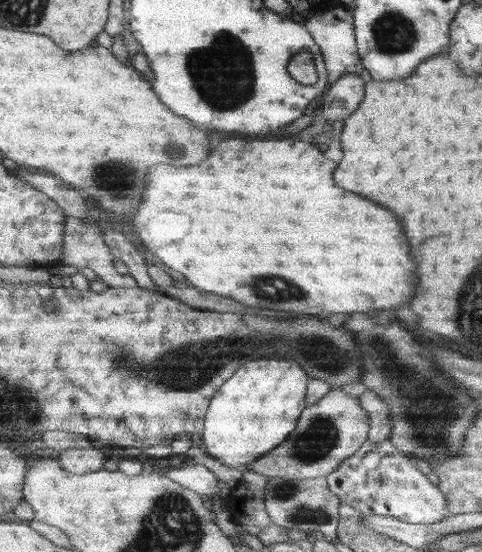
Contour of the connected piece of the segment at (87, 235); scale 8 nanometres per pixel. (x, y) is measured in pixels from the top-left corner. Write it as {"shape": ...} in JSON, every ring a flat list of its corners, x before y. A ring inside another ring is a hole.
{"shape":[[67,217,61,263,83,269,89,267,95,272,96,277,100,277,100,279,104,281,108,288,136,289,136,287,139,287,136,279,118,273,119,271,115,268,116,257,112,251,110,251,108,245,106,245,103,230,101,227,82,222,82,219]]}

